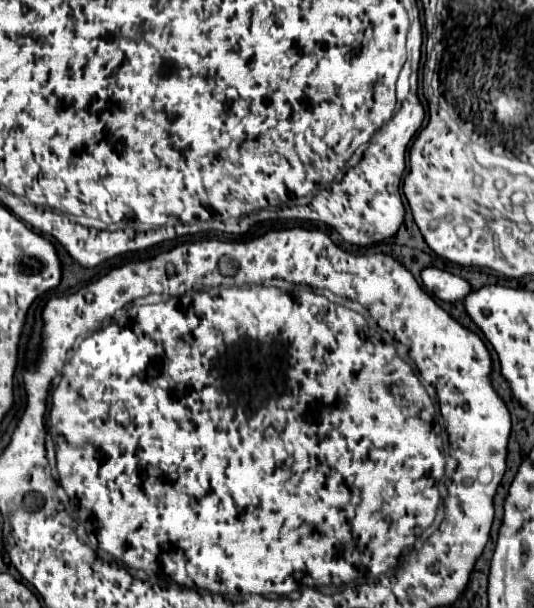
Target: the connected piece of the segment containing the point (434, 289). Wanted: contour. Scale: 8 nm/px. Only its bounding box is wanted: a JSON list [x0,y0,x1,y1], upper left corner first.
[421,268,471,304]

